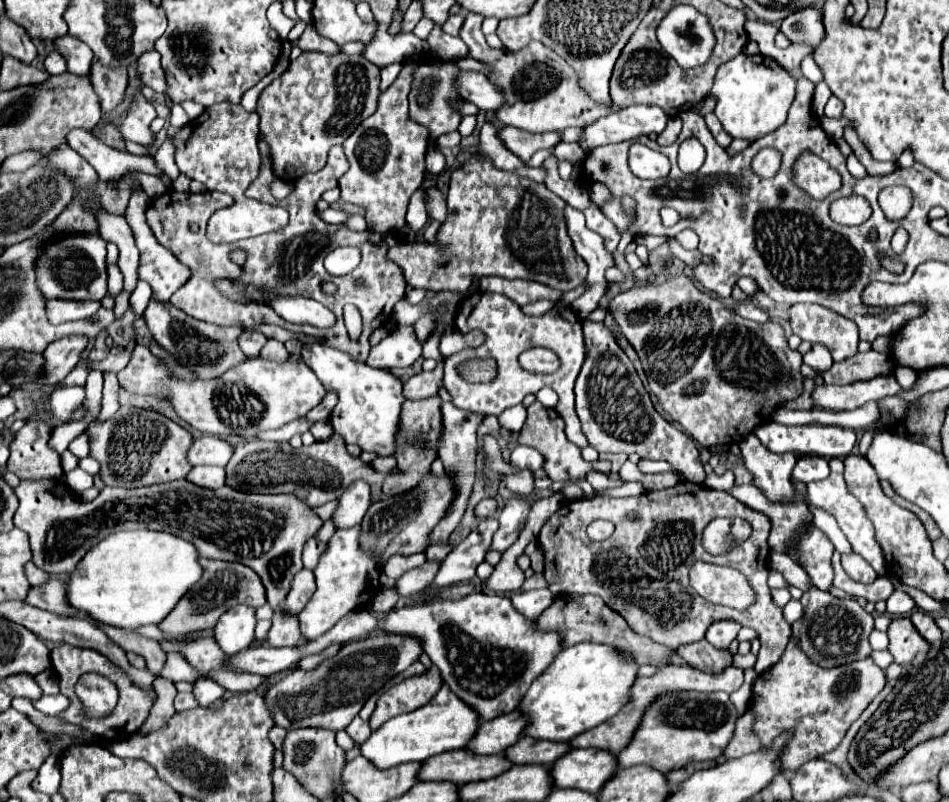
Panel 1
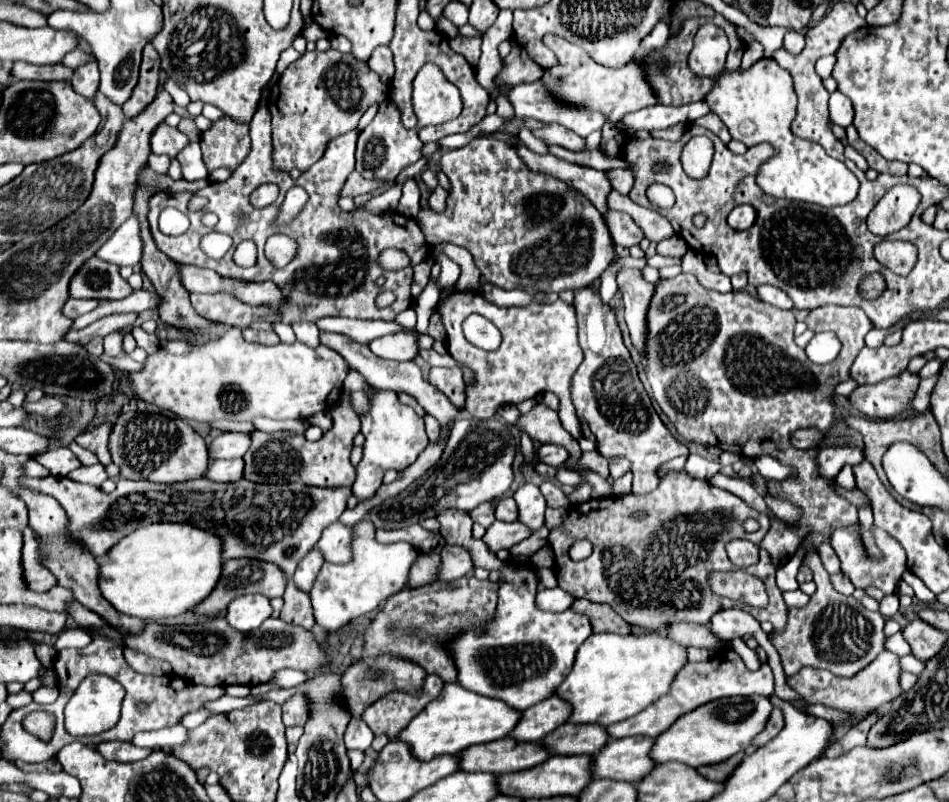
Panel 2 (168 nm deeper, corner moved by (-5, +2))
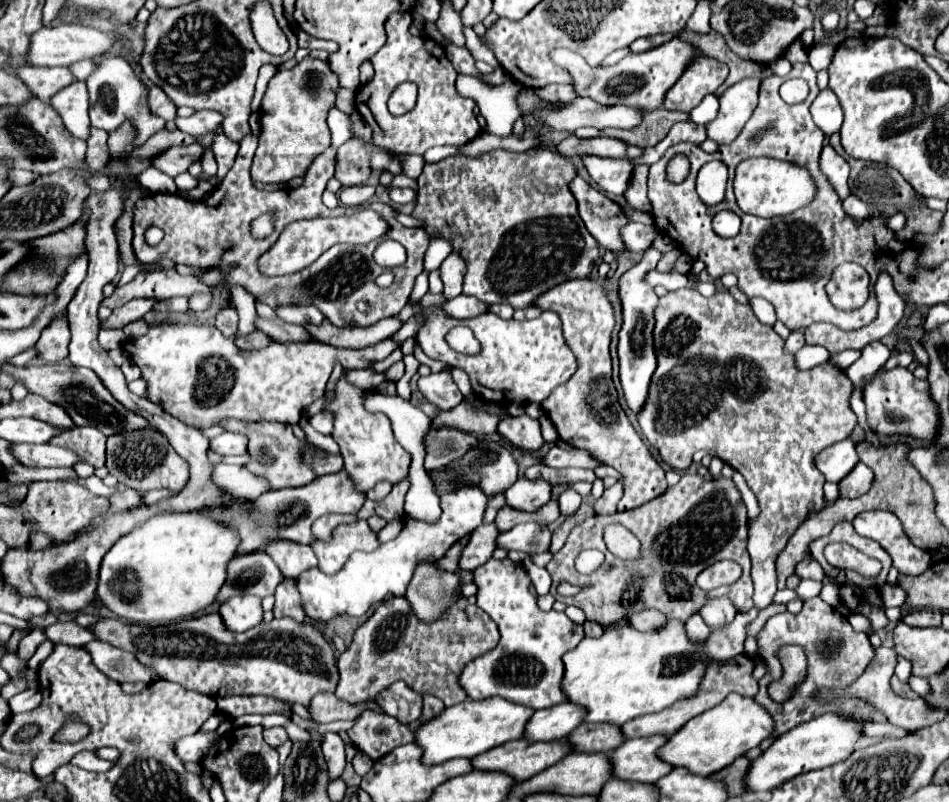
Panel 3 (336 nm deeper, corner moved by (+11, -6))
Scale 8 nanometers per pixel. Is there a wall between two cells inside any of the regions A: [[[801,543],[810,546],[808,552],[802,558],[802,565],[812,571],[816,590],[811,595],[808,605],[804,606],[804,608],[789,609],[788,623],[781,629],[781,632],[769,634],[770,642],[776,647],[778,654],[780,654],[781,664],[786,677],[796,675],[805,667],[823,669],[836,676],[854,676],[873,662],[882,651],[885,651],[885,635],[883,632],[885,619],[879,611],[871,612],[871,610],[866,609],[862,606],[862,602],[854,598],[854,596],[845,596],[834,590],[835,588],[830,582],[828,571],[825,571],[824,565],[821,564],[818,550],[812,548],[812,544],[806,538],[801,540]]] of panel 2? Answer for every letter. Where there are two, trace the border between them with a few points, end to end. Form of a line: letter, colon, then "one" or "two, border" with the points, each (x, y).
A: one

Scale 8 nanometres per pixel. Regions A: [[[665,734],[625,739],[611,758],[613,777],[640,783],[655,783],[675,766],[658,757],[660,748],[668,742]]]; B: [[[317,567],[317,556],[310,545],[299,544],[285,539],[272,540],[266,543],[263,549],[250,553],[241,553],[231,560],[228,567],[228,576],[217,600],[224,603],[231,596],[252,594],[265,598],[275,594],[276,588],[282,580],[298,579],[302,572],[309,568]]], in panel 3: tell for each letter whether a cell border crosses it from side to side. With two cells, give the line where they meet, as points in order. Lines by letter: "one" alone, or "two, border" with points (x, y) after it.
A: one
B: two, border (264, 549), (275, 564), (285, 578)

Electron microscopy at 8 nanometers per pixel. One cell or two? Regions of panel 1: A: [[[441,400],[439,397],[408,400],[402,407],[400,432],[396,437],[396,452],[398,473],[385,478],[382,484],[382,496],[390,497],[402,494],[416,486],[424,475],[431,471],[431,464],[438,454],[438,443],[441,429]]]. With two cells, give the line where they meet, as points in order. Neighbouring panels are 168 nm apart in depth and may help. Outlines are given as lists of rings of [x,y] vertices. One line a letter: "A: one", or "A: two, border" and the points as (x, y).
A: one

